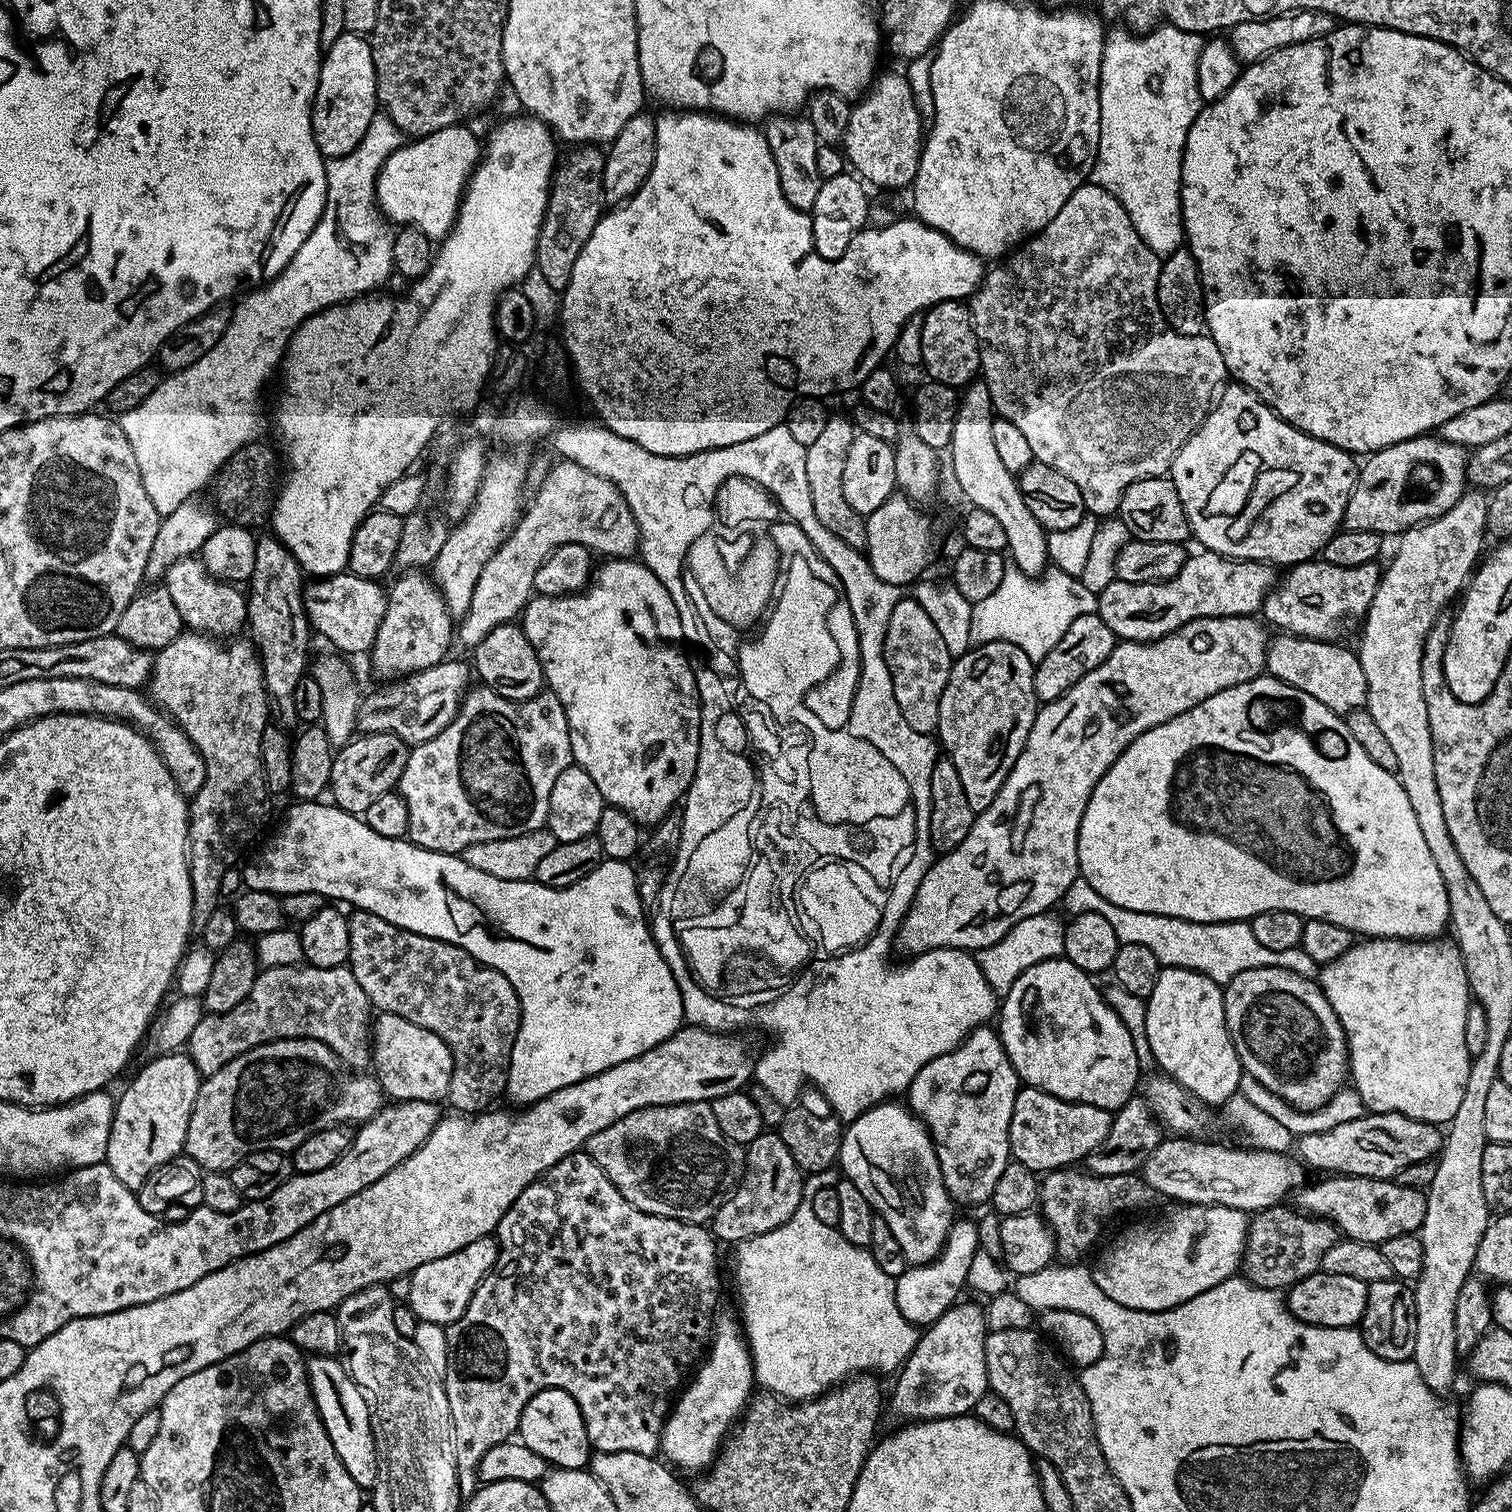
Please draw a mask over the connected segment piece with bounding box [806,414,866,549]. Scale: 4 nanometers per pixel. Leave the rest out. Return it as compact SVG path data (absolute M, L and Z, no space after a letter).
M829 415L819 438L806 448L806 482L810 482L810 499L814 501L818 522L822 522L830 534L838 534L838 538L851 548L863 549L866 545L866 517L853 510L850 502L846 502L846 494L842 494L842 469L846 466L846 454L856 434L857 429L847 415Z

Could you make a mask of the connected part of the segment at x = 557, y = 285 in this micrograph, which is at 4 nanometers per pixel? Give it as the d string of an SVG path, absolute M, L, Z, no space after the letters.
M576 146L571 149L568 157L559 161L552 181L552 190L548 194L548 205L542 222L542 230L538 234L538 246L536 247L535 271L556 291L563 293L564 287L570 282L570 274L574 274L574 262L578 262L578 254L582 254L582 246L586 246L586 238L594 230L594 226L605 211L604 187L604 157L605 153L596 146Z

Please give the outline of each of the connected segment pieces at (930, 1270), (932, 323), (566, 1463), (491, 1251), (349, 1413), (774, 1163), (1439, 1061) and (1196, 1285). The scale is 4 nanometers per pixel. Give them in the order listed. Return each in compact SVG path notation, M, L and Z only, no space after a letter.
M953 1219L952 1228L948 1231L948 1238L944 1249L930 1262L913 1264L904 1273L895 1277L896 1301L898 1310L910 1323L917 1326L933 1324L946 1310L961 1299L960 1291L965 1290L970 1274L970 1266L976 1252L980 1250L977 1221Z
M947 300L927 309L922 317L920 364L928 371L927 379L957 390L973 383L980 372L980 343L974 330L971 307L962 300Z
M557 1388L542 1390L534 1394L530 1402L526 1402L520 1419L518 1439L521 1444L530 1446L534 1454L542 1454L542 1458L548 1461L549 1465L558 1468L587 1469L594 1452L588 1442L588 1424L578 1402L574 1402L574 1398L566 1394L566 1390Z
M483 1236L478 1238L478 1242L470 1242L470 1246L462 1246L462 1250L454 1254L446 1254L446 1258L434 1258L434 1262L426 1262L415 1268L410 1273L412 1281L406 1303L414 1310L417 1321L447 1326L462 1318L478 1286L495 1269L497 1251L497 1241L492 1236Z
M309 1355L306 1360L308 1385L312 1388L312 1397L316 1403L316 1413L326 1426L326 1434L346 1466L346 1474L362 1490L371 1489L374 1483L374 1445L370 1414L364 1399L360 1397L356 1384L348 1376L348 1370L336 1356Z
M765 1130L746 1146L744 1154L744 1177L740 1185L729 1196L710 1221L711 1231L717 1241L749 1240L758 1234L766 1234L785 1224L795 1214L805 1199L805 1173L800 1171L798 1162L782 1142L779 1131Z
M1364 938L1353 943L1342 958L1323 965L1318 972L1318 983L1338 1014L1338 1022L1348 1040L1350 1084L1362 1098L1365 1109L1369 1113L1397 1112L1406 1118L1447 1125L1462 1102L1474 1059L1466 1050L1468 979L1455 943L1448 938Z
M1177 1203L1172 1206L1169 1212L1161 1214L1157 1220L1144 1220L1141 1224L1132 1224L1129 1228L1124 1228L1112 1240L1112 1245L1097 1258L1096 1264L1091 1265L1092 1277L1094 1282L1098 1282L1098 1290L1102 1290L1102 1294L1107 1294L1109 1298L1114 1298L1114 1302L1118 1302L1118 1306L1126 1306L1130 1310L1146 1310L1147 1312L1161 1312L1167 1308L1178 1306L1182 1302L1190 1302L1190 1298L1198 1298L1198 1294L1203 1294L1206 1290L1210 1290L1210 1286L1218 1286L1218 1282L1229 1280L1231 1276L1237 1275L1241 1271L1242 1261L1244 1258L1244 1243L1248 1237L1249 1213L1231 1208L1230 1206L1222 1206L1221 1204L1181 1204Z

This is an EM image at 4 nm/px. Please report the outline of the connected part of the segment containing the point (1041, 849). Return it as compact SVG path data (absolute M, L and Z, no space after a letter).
M1255 615L1251 616L1215 616L1214 618L1198 618L1194 622L1186 622L1178 630L1166 634L1157 640L1147 642L1120 642L1116 649L1086 678L1082 678L1066 694L1056 700L1049 700L1037 711L1034 726L1030 726L1030 734L1026 738L1026 746L1022 754L1018 754L1018 762L1010 770L1006 782L1002 782L1002 790L986 806L986 810L978 813L976 821L970 826L970 834L958 842L953 852L937 855L932 865L926 870L922 882L908 907L907 914L902 918L900 929L896 932L895 943L907 954L929 952L935 948L959 948L961 950L979 950L986 946L994 946L1004 935L1012 929L1022 918L1030 918L1034 914L1042 914L1055 909L1063 901L1066 890L1070 890L1070 882L1080 876L1080 863L1078 862L1078 830L1082 826L1082 814L1086 814L1086 806L1090 802L1090 794L1094 794L1094 786L1114 766L1114 762L1128 749L1130 742L1134 742L1146 730L1158 726L1162 722L1170 722L1170 718L1178 718L1178 714L1186 714L1198 702L1218 694L1222 690L1230 690L1230 686L1242 686L1242 682L1250 682L1254 677L1265 671L1268 663L1268 645L1270 643L1269 629Z

